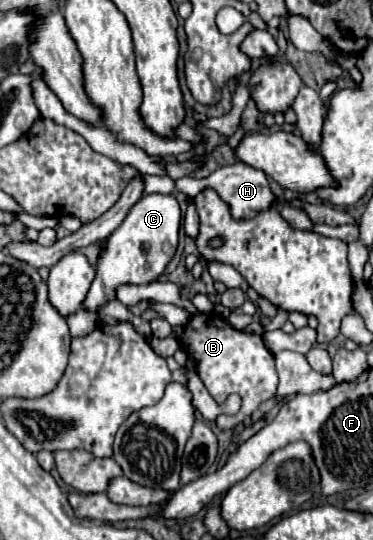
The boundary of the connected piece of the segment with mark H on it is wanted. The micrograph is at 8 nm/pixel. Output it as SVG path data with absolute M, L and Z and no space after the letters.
M234 163L228 167L220 167L216 169L210 177L206 179L192 179L192 177L182 177L176 181L176 191L194 197L198 187L214 187L218 191L218 195L230 205L230 211L236 219L244 219L244 217L254 217L258 211L264 211L268 207L280 207L282 203L276 201L276 197L272 195L270 187L268 187L268 177L264 171L260 169L252 169L250 165L244 163Z

